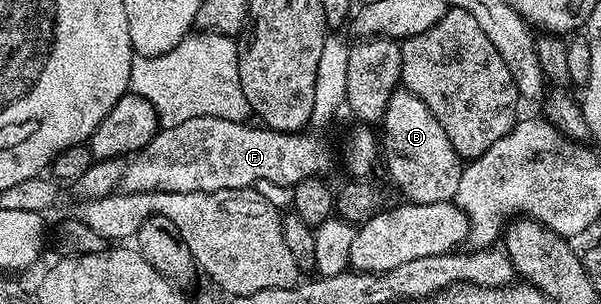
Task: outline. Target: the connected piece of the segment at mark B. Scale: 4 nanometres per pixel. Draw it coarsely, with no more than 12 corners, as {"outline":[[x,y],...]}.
{"outline":[[393,91],[382,159],[409,203],[451,203],[465,164],[426,101]]}

